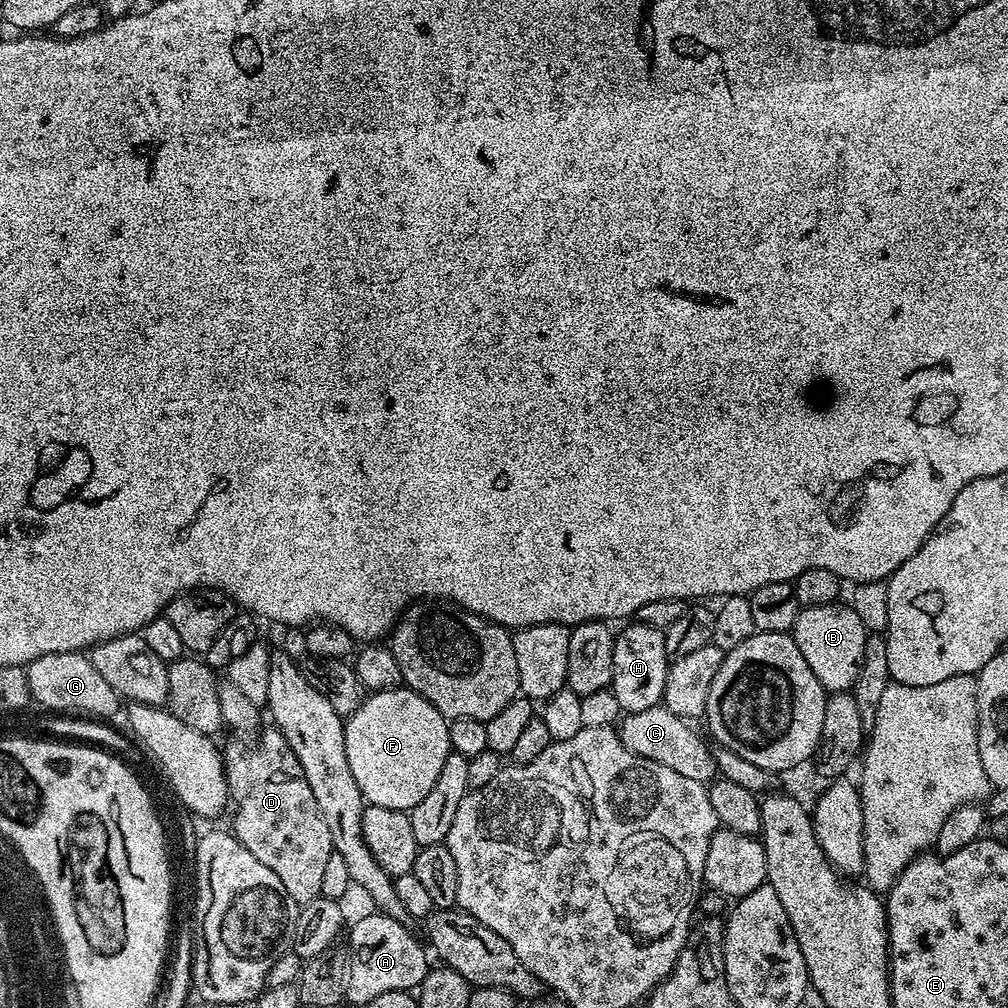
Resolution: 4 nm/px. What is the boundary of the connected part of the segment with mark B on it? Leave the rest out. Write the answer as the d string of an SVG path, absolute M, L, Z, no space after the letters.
M837 602L826 606L801 608L790 635L794 638L798 650L802 650L806 666L814 670L814 678L822 682L824 689L829 693L846 692L851 689L853 682L858 678L862 654L866 650L869 637L862 618L854 614L851 606Z

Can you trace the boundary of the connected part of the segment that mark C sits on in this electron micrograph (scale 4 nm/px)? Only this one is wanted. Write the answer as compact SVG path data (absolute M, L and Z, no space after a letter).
M663 706L627 713L618 724L622 744L628 750L642 758L650 758L650 762L670 766L670 770L682 774L682 778L691 778L693 782L707 786L718 776L716 758L713 749L708 749L703 738L692 728L695 727L689 721L678 718L678 714L670 714Z

